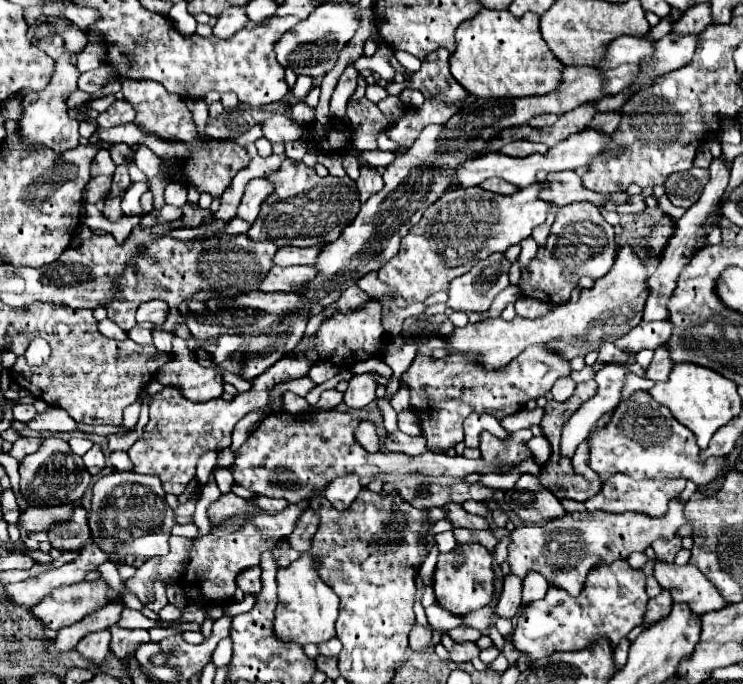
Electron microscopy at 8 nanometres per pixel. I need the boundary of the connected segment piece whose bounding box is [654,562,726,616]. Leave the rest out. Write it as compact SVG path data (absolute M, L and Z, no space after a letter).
M656 562L654 578L658 580L662 590L668 590L672 594L672 602L688 604L692 614L702 616L726 604L726 600L718 594L716 586L692 564L676 566Z

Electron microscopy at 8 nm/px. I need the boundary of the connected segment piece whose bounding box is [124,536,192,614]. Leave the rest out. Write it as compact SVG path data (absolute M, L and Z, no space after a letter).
M172 536L170 552L166 556L150 558L144 566L140 566L136 570L136 574L124 582L126 590L132 592L146 608L150 608L152 612L158 614L168 604L164 580L182 578L182 572L186 570L190 548L192 548L190 538Z

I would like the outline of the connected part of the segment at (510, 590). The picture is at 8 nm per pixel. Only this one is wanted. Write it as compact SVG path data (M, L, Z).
M514 574L504 578L504 590L502 598L496 606L496 616L500 618L514 618L518 614L522 600L522 580L518 580Z

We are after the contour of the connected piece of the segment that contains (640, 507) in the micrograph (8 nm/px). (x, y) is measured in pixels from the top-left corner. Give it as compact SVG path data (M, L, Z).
M616 474L604 482L604 488L586 500L586 510L602 510L602 512L614 512L622 514L626 512L636 512L636 514L646 514L650 518L662 518L668 510L668 502L674 500L686 486L684 478L672 478L672 480L632 480L630 476Z

